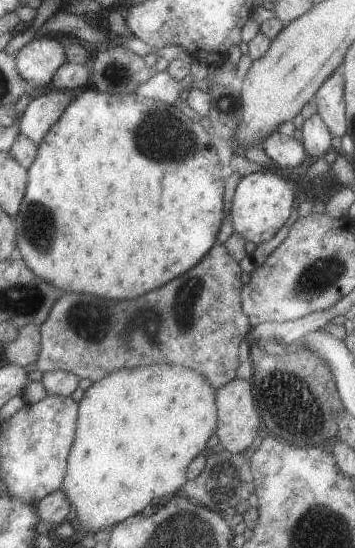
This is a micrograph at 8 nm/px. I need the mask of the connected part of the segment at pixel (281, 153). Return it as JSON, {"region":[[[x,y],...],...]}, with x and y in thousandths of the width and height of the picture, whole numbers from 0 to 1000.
{"region":[[[777,237],[738,257],[735,268],[744,281],[783,307],[831,307],[856,294],[865,283],[845,257],[828,254],[825,248],[789,246]]]}

